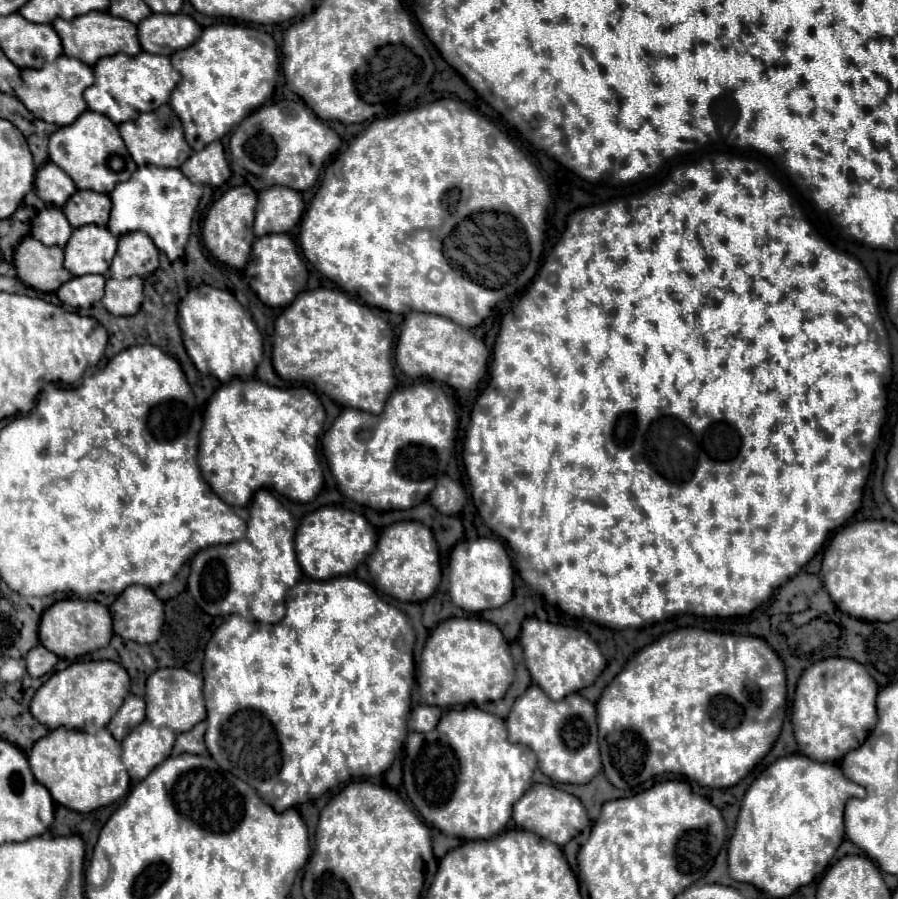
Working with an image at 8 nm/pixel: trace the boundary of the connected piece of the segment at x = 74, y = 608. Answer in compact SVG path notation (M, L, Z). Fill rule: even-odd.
M61 600L43 614L39 626L41 644L59 658L69 660L77 660L85 654L105 648L111 642L111 636L113 636L111 614L103 604L93 600Z

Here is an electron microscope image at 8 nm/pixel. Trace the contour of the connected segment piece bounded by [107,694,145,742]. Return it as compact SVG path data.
M127 696L119 712L111 718L107 730L113 734L115 740L123 740L139 722L145 720L145 700L139 696Z

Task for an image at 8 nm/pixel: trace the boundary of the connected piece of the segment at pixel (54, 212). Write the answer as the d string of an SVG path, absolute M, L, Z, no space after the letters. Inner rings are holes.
M47 206L45 210L41 210L35 216L31 228L33 238L43 242L45 246L61 246L61 248L69 242L71 232L73 232L71 224L67 222L63 210L57 206Z

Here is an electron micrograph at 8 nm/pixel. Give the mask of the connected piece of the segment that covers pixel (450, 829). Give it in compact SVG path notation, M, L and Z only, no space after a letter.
M479 708L447 710L433 732L407 736L403 786L427 824L463 840L487 840L505 828L513 804L533 784L535 768L537 756L507 740L501 718Z

